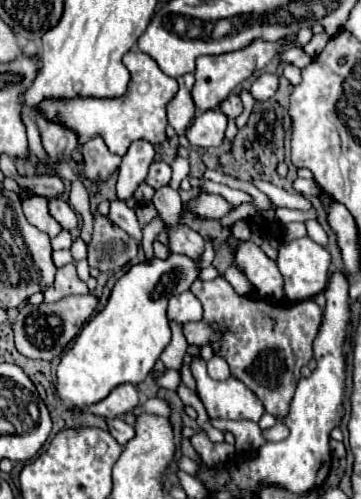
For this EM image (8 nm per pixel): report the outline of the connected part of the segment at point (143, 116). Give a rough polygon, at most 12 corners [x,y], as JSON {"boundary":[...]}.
{"boundary":[[129,51],[121,99],[43,101],[47,119],[81,141],[101,135],[125,155],[129,143],[167,139],[165,105],[177,93],[147,57]]}

